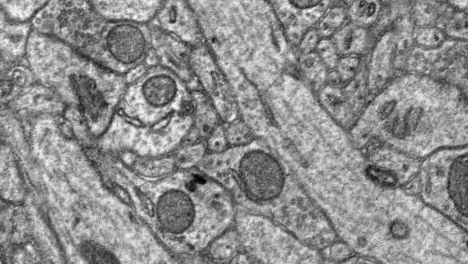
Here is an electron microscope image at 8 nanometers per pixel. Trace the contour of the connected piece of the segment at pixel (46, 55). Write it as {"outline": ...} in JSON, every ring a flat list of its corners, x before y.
{"outline":[[33,29,27,38,24,62,37,83,54,89,67,106,74,106,81,111,94,138,98,139,105,133,128,86,124,75,101,67,63,41]]}

